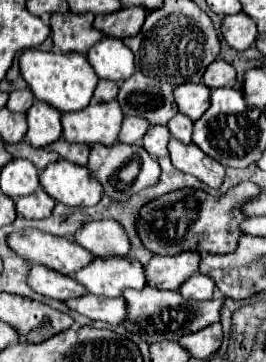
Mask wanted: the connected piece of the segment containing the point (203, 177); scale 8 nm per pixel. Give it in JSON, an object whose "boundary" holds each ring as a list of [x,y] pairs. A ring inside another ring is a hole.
{"boundary":[[[170,139],[168,151],[170,151],[172,165],[176,165],[180,171],[198,177],[200,181],[204,181],[212,189],[218,189],[222,185],[224,167],[218,161],[214,161],[212,157],[208,157],[194,143],[186,145],[186,143],[178,141],[178,139]]]}

